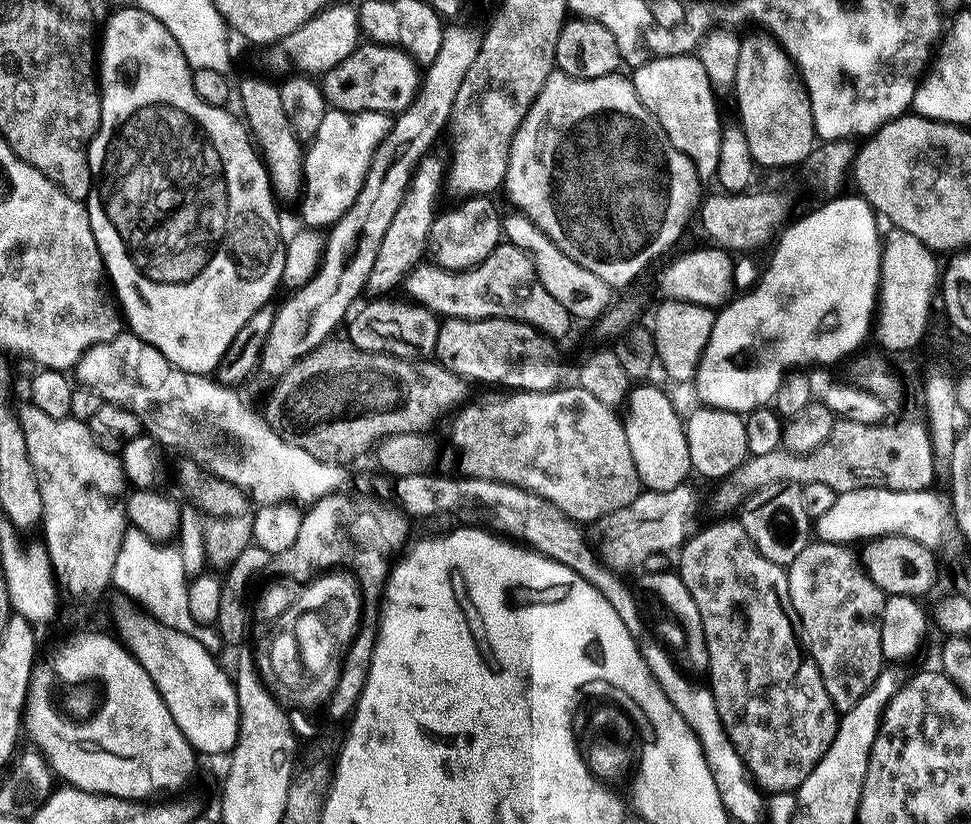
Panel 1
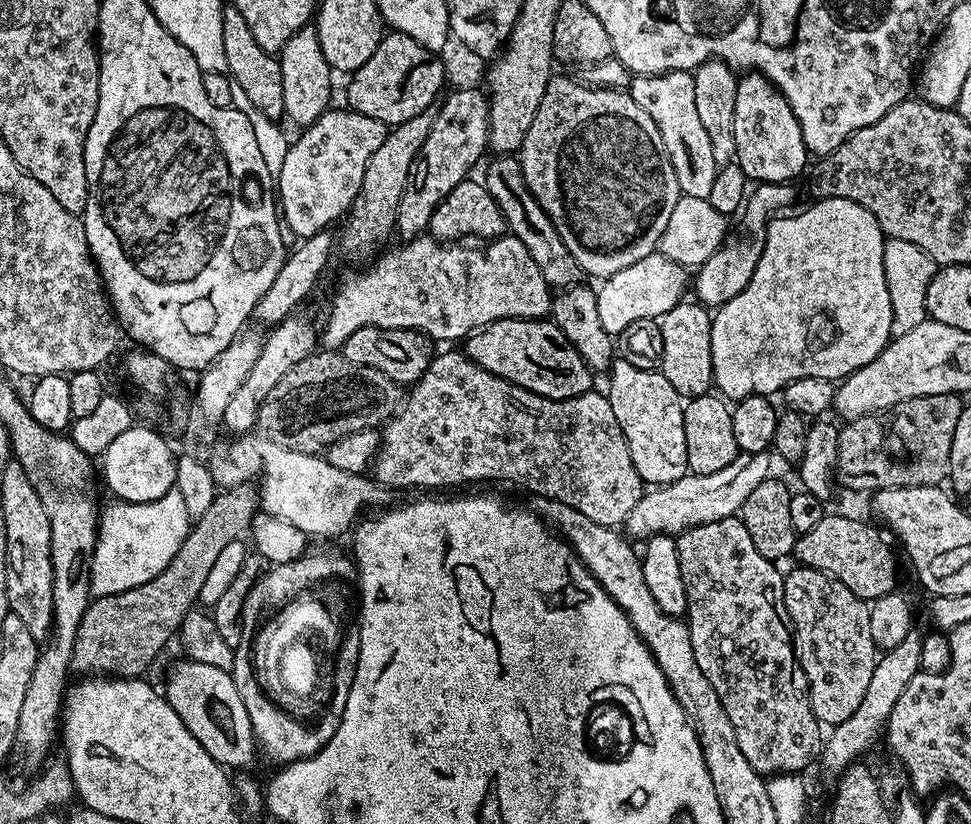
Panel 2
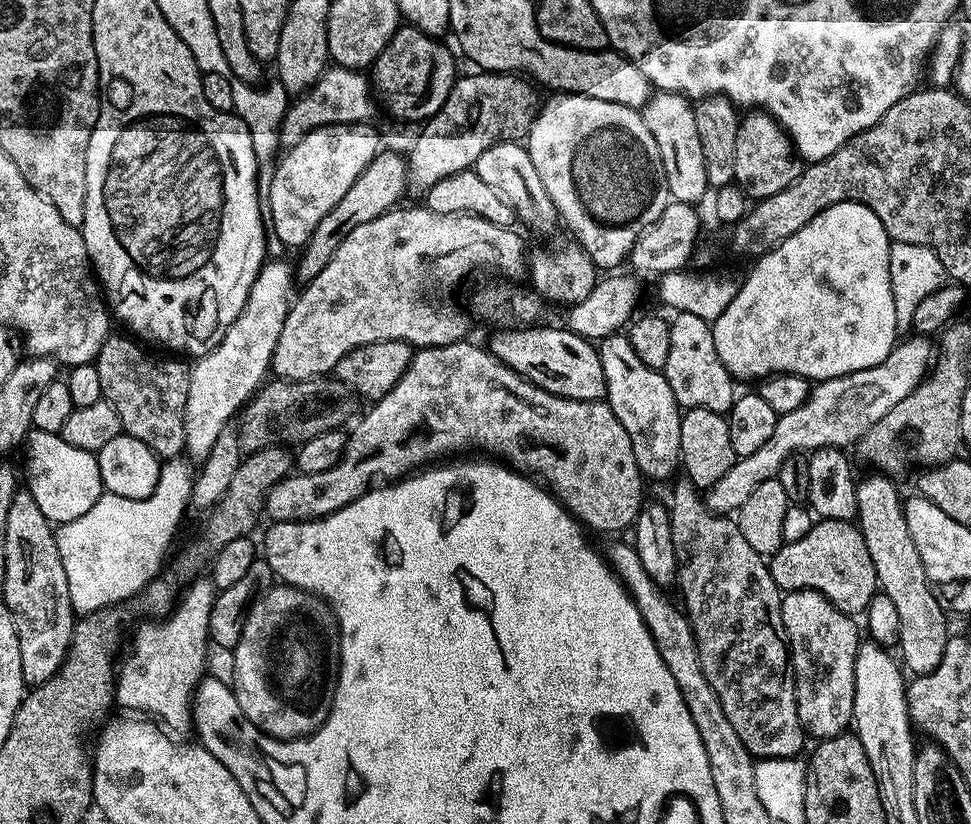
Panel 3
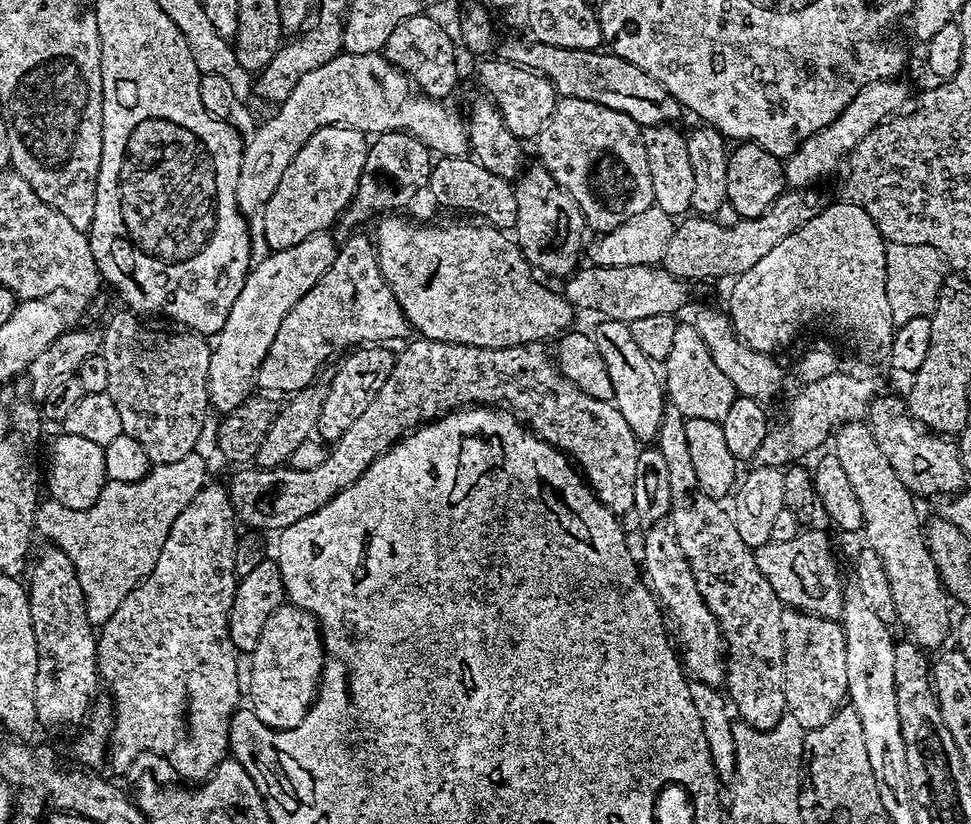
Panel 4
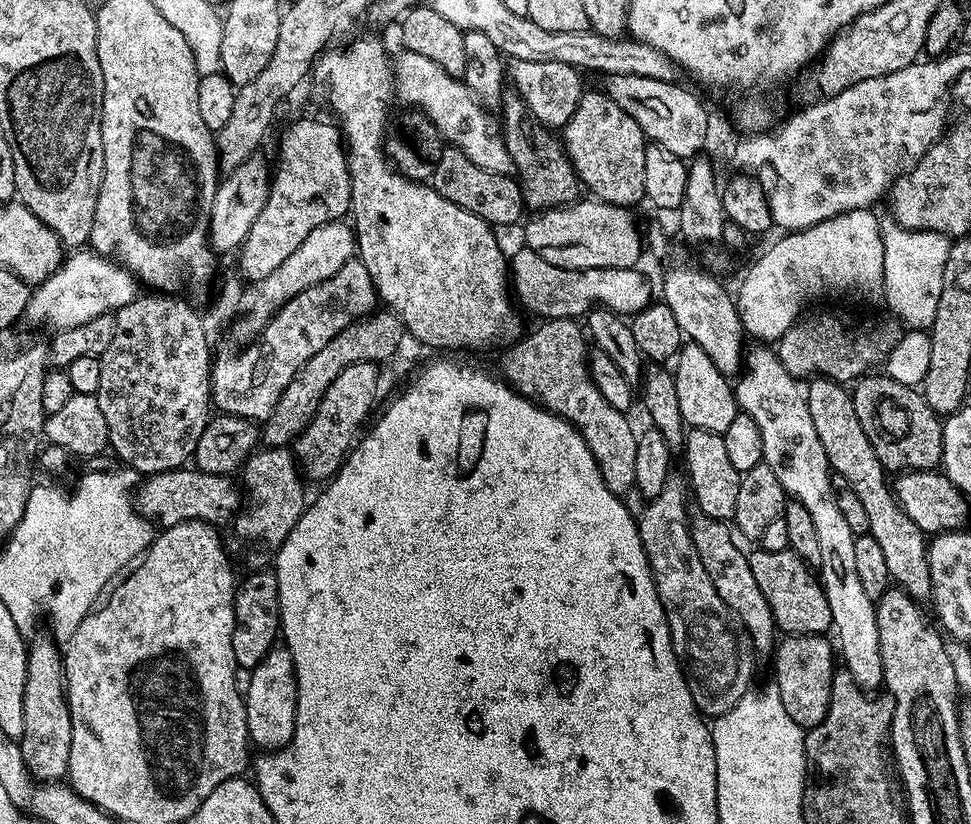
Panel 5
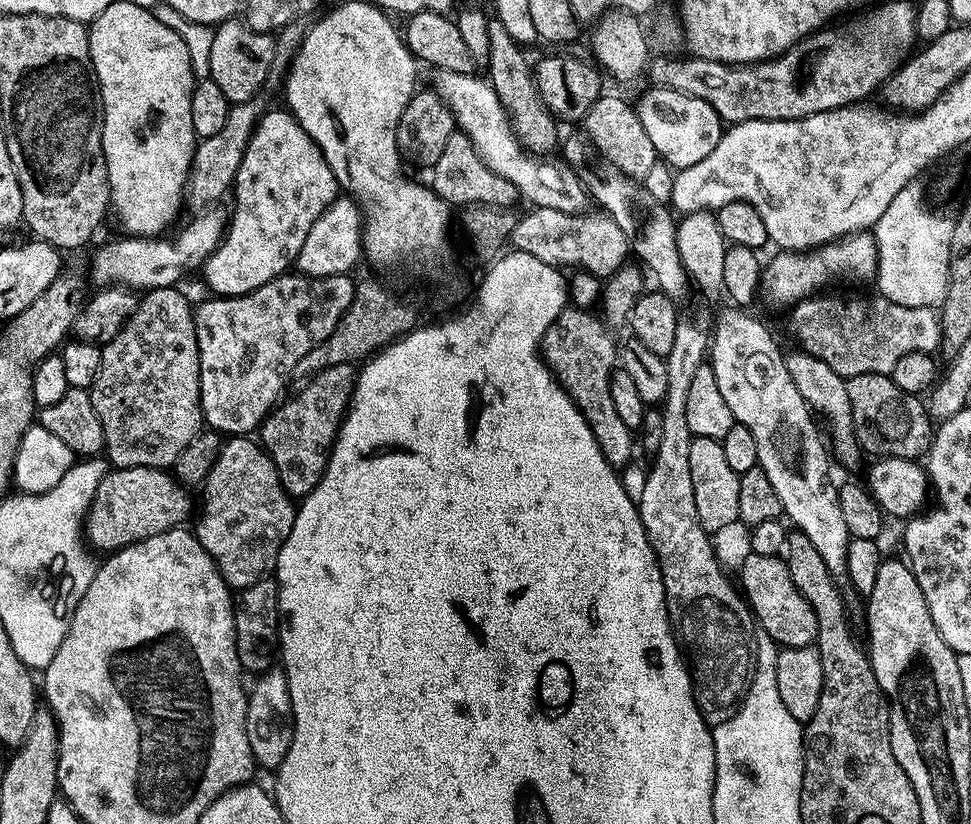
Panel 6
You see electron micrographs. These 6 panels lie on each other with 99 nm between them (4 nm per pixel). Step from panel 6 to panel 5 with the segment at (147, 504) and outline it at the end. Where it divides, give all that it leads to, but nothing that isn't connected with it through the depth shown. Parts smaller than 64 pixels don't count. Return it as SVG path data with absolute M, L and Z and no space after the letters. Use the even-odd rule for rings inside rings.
M192 466L154 472L139 481L134 492L134 503L141 516L161 529L181 524L183 520L204 520L215 525L216 520L231 521L241 507L242 488L232 479L231 475L215 476Z

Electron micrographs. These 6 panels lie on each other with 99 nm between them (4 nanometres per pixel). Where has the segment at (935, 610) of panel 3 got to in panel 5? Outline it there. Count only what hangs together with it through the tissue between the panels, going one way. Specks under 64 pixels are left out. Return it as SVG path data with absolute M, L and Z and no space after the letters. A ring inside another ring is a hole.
M817 376L807 381L806 395L810 406L810 418L814 418L814 430L818 430L818 438L822 438L822 446L826 450L826 458L833 473L837 477L844 476L843 483L850 486L852 491L858 494L858 498L862 498L862 506L868 515L868 532L876 539L878 546L882 546L882 555L886 558L886 570L889 577L903 588L904 592L910 594L913 600L931 601L932 583L930 582L926 534L910 520L906 510L896 501L893 485L888 480L889 473L878 458L870 438L866 438L866 430L862 430L862 422L858 422L858 414L854 410L854 402L849 389L843 383L830 380L826 376Z

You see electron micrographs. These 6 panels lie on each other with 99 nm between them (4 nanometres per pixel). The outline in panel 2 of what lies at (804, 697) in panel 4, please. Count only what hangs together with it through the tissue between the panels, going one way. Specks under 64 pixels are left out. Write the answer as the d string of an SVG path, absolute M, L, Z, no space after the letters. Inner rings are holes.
M796 566L792 573L784 576L784 601L795 633L794 647L800 668L808 679L810 706L816 719L824 726L846 722L846 718L850 718L850 714L858 710L858 702L862 702L862 694L866 694L870 678L874 678L874 666L878 659L874 638L870 638L869 605L859 600L842 581L835 580L827 572L819 572L816 568L807 566Z

